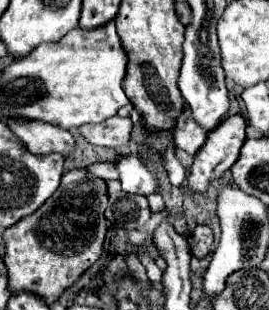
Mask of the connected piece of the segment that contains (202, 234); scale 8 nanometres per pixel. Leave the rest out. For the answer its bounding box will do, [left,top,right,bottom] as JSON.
[190,225,214,259]

